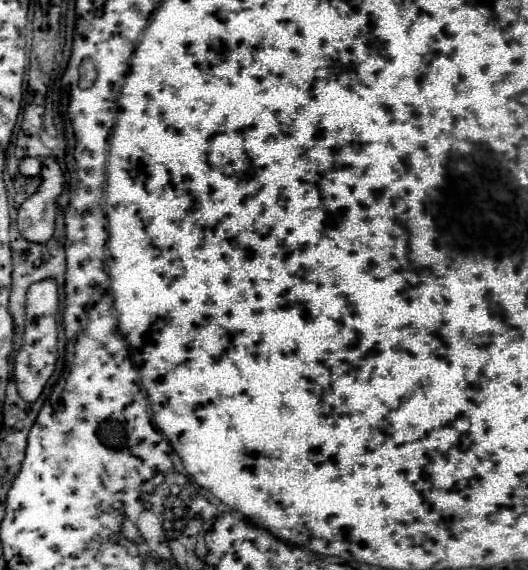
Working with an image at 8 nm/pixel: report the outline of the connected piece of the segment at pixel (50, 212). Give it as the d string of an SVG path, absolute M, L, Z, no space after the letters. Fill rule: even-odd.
M44 158L42 160L42 170L40 170L40 186L38 190L18 208L18 220L16 220L16 226L18 226L18 232L26 238L26 240L32 240L35 243L46 243L52 234L54 234L54 220L56 220L56 200L62 192L62 186L64 186L64 172L62 168L58 166L58 162L54 158Z

